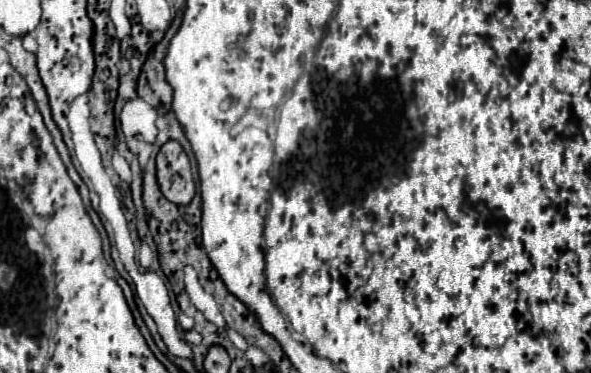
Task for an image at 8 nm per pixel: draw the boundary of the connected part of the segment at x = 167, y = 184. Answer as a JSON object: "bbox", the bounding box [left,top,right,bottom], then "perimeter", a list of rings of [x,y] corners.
{"bbox":[157,141,195,205],"perimeter":[[[167,141],[157,153],[157,181],[163,197],[177,205],[189,205],[195,195],[195,183],[189,157],[177,141]]]}

